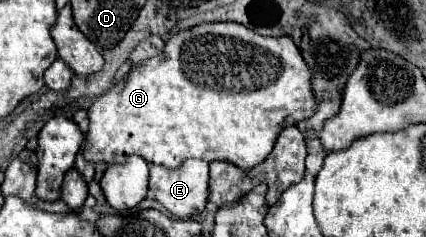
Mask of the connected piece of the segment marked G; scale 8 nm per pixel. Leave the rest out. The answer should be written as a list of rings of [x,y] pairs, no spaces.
[[[203,22],[203,24],[197,24],[197,26],[189,28],[189,30],[181,30],[181,32],[173,34],[169,50],[163,50],[161,54],[143,60],[141,66],[131,68],[131,72],[127,74],[127,80],[123,80],[123,84],[121,82],[113,84],[101,96],[93,98],[91,108],[89,108],[89,130],[85,134],[83,156],[89,162],[103,160],[107,164],[115,164],[115,162],[121,162],[123,156],[137,154],[137,156],[145,158],[147,162],[163,164],[167,168],[177,168],[187,158],[201,158],[205,162],[229,160],[235,166],[239,166],[243,170],[249,170],[249,168],[253,168],[255,164],[263,162],[269,156],[269,152],[271,152],[271,148],[273,148],[273,144],[277,140],[277,134],[281,132],[283,126],[297,124],[299,120],[309,118],[313,114],[313,110],[315,110],[315,96],[311,92],[311,72],[309,72],[305,60],[301,58],[299,48],[293,44],[293,40],[289,36],[267,38],[267,36],[261,36],[261,34],[241,26],[241,24],[235,24],[235,22]]]

